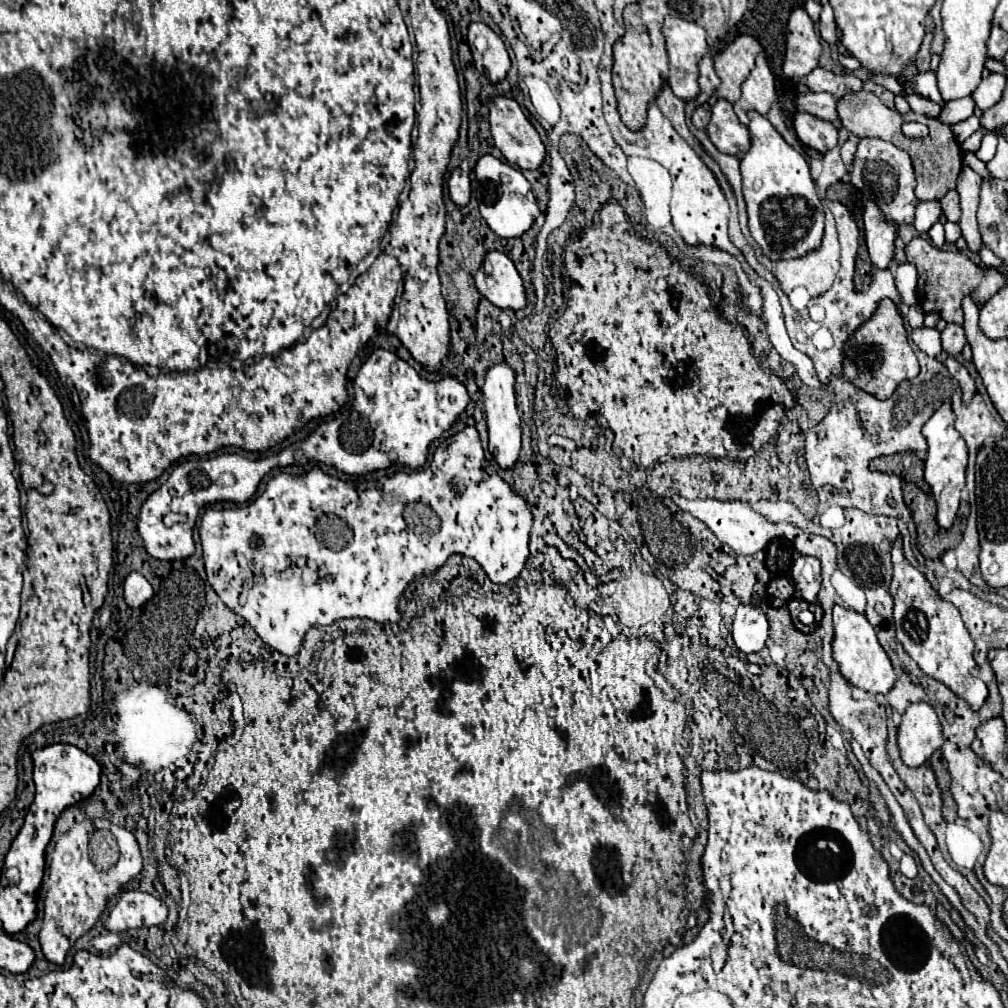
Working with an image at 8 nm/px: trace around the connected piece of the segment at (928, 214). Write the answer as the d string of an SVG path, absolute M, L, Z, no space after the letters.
M925 201L925 203L919 203L917 209L915 209L915 219L913 219L913 225L919 233L927 233L941 217L941 203L939 201Z

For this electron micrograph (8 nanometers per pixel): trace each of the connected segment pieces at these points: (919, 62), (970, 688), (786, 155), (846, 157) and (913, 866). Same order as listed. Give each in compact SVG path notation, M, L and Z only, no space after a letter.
M931 33L925 37L921 49L919 49L919 55L915 57L915 65L919 71L927 71L929 69L929 61L931 61L931 55L929 55L929 41L931 41Z
M901 537L895 539L891 555L895 573L889 589L895 599L897 639L927 675L945 683L955 695L963 697L977 711L987 699L987 685L979 679L979 667L973 659L975 643L965 629L957 607L941 599L925 575L905 559Z
M749 111L751 147L741 159L743 195L749 213L749 231L761 245L763 253L777 259L801 257L821 245L823 237L823 205L817 197L815 183L809 175L809 165L781 135L771 121L757 111Z
M851 137L851 139L847 139L847 141L843 143L843 147L841 147L841 157L843 157L843 163L845 163L845 165L851 165L851 163L853 163L855 151L857 151L857 143L855 143L855 139Z
M903 855L901 857L901 861L899 861L899 871L905 875L905 877L909 877L909 879L913 879L915 875L917 875L917 863L915 863L915 859L913 859L913 855Z

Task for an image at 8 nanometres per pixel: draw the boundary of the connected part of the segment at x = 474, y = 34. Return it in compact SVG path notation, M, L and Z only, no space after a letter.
M471 23L467 39L477 71L481 71L491 83L503 81L511 69L511 61L501 37L485 23Z

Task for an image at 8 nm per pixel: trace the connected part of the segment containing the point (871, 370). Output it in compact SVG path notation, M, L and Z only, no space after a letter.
M885 299L881 301L873 317L849 337L845 345L843 375L845 379L853 381L857 387L875 395L877 399L889 399L901 381L915 379L917 373L919 373L919 363L907 341L899 309L893 301Z

